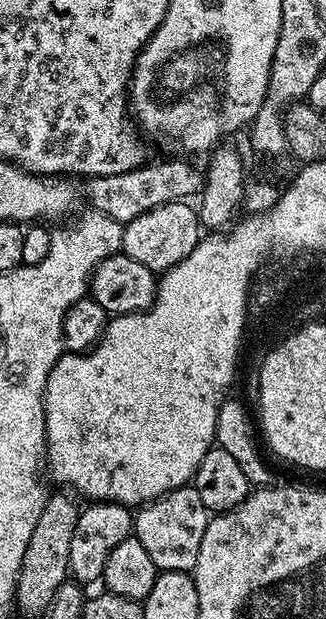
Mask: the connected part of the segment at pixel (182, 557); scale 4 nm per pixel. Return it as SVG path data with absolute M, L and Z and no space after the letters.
M192 486L173 488L156 501L137 509L133 535L148 550L148 558L163 572L189 573L196 562L204 530L212 519L211 513L200 502L200 494Z

